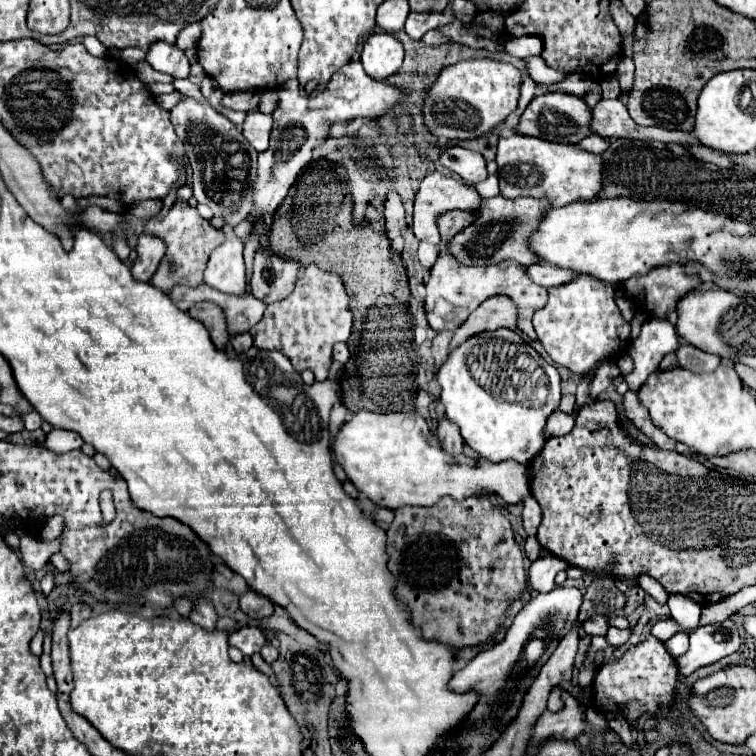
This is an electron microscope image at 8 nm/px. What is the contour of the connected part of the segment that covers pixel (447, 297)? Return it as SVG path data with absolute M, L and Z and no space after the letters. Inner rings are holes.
M446 211L438 217L438 229L440 229L440 255L430 271L430 279L426 283L426 301L424 301L424 311L426 311L426 319L430 323L430 327L434 331L454 331L458 329L468 315L486 299L494 297L494 295L506 295L514 301L516 309L518 309L518 319L516 325L518 329L528 335L532 341L538 341L538 335L532 327L532 315L540 309L544 309L544 305L548 303L548 289L536 285L526 269L516 263L516 261L504 261L498 263L496 267L466 267L462 263L458 263L450 253L448 253L448 243L452 241L452 237L456 233L460 233L464 227L468 227L474 217L474 213L468 211Z

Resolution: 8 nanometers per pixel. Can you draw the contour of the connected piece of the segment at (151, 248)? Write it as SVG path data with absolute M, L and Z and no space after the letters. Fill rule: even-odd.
M142 233L138 239L138 259L132 265L132 275L136 281L148 283L158 269L160 259L164 257L164 243L158 237Z

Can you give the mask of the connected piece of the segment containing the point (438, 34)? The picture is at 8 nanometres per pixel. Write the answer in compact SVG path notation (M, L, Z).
M434 29L434 31L428 31L424 37L422 37L422 41L426 43L426 45L440 45L440 43L450 43L450 39L440 31L440 29Z

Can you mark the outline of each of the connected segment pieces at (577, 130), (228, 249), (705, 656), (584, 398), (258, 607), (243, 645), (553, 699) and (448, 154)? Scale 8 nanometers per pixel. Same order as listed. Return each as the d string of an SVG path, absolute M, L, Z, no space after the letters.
M546 93L546 95L534 97L530 101L530 105L524 109L514 131L522 133L522 135L546 139L546 141L560 141L560 143L576 145L584 137L592 135L592 133L588 133L588 121L590 119L592 119L590 109L580 97L566 95L566 93Z
M226 224L226 243L212 251L208 267L204 271L204 283L212 289L228 295L242 295L246 289L242 241L232 233L232 225Z
M732 619L706 625L690 635L690 649L676 659L678 671L688 677L704 665L712 665L740 649L740 633Z
M590 372L587 375L589 376L585 376L583 377L582 381L580 382L578 388L577 388L577 392L576 392L576 403L575 403L575 408L573 410L572 416L576 417L576 415L578 414L578 409L580 409L584 404L586 404L587 402L590 401L590 397L589 397L589 384L590 382L593 380L595 375L595 372Z
M246 591L240 597L240 609L252 619L264 619L264 617L274 613L274 605L254 591Z
M244 625L240 631L230 635L230 645L238 647L246 657L250 657L266 645L266 635L254 625Z
M556 687L556 689L552 689L552 693L550 693L548 709L550 709L552 713L558 713L562 707L564 707L564 701L562 701L562 689Z
M450 147L440 153L440 163L454 171L460 179L468 185L476 185L488 177L486 161L480 153L464 149L464 147Z

